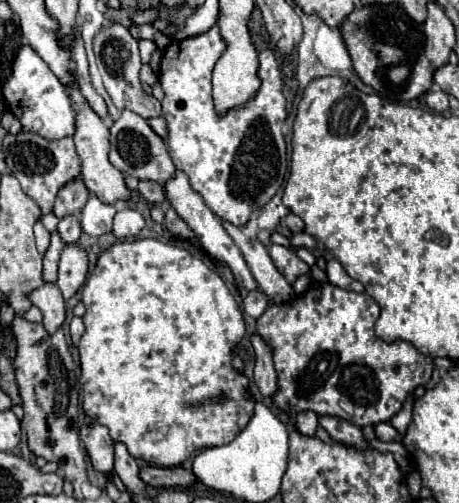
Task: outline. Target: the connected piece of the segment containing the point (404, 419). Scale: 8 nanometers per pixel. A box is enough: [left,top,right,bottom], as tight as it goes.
[390,402,412,434]

